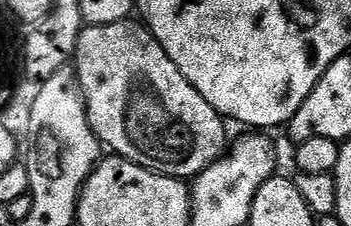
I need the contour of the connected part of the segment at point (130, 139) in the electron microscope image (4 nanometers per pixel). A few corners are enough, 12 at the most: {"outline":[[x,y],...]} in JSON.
{"outline":[[143,23],[90,24],[74,67],[101,145],[187,181],[225,117]]}

